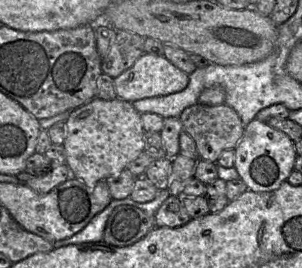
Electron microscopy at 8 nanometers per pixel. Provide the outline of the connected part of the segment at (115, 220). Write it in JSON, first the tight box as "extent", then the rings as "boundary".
{"extent":[103,205,155,246],"boundary":[[[121,205],[109,216],[103,241],[114,246],[130,246],[155,226],[155,215],[149,215],[135,206]]]}

